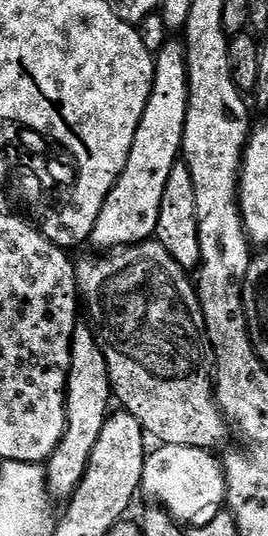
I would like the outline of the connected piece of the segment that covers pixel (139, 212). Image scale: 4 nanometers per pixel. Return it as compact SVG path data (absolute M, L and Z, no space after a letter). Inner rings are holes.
M168 39L154 58L153 87L129 151L129 163L125 163L125 171L121 171L113 191L109 191L109 199L105 199L101 215L97 215L97 227L93 227L90 244L103 249L99 251L120 249L154 238L157 215L161 215L161 195L165 195L169 171L173 171L183 151L185 119L189 111L189 71L184 42Z

